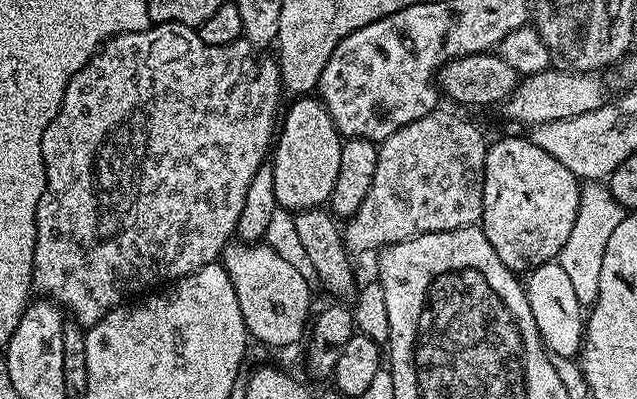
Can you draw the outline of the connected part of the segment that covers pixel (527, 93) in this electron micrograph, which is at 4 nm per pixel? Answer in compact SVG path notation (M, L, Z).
M551 67L544 71L532 75L531 77L522 77L518 86L512 91L510 100L505 102L506 117L510 121L519 121L525 127L543 125L552 123L556 119L572 119L576 115L584 115L584 111L596 111L598 107L606 104L608 94L606 94L606 85L601 81L598 73L579 73L577 71L562 71L566 73L557 73L557 68Z

